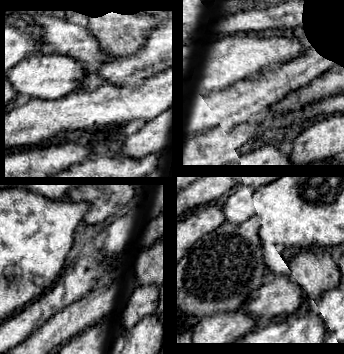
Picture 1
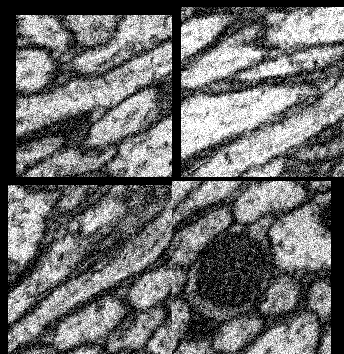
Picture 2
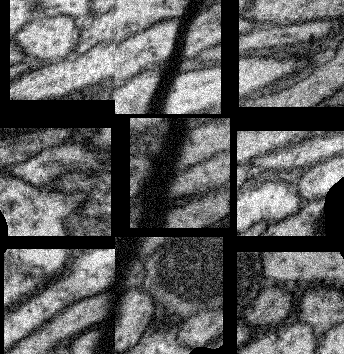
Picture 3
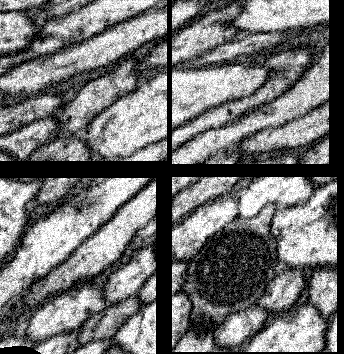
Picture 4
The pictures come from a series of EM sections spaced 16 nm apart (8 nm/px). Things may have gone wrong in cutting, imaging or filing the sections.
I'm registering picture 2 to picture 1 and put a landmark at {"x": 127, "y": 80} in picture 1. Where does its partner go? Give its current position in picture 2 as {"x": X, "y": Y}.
{"x": 96, "y": 70}

